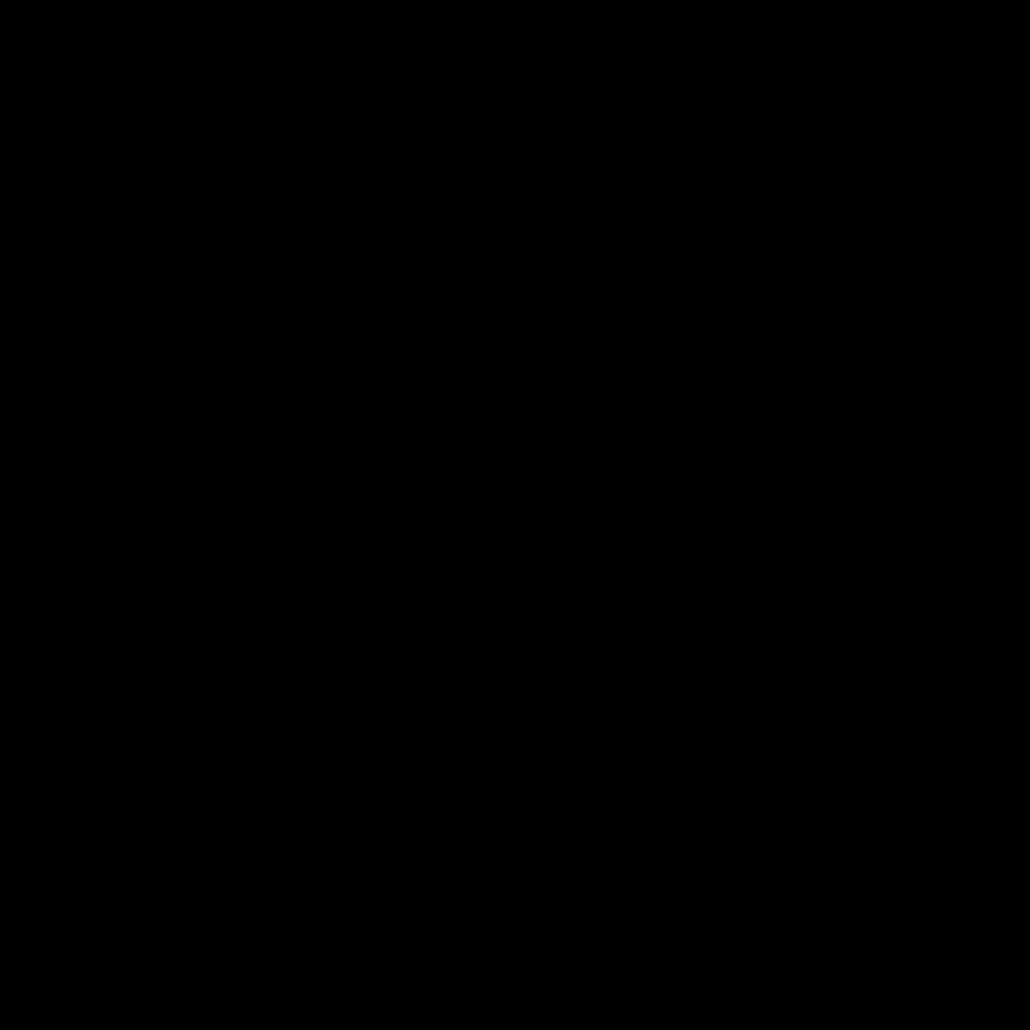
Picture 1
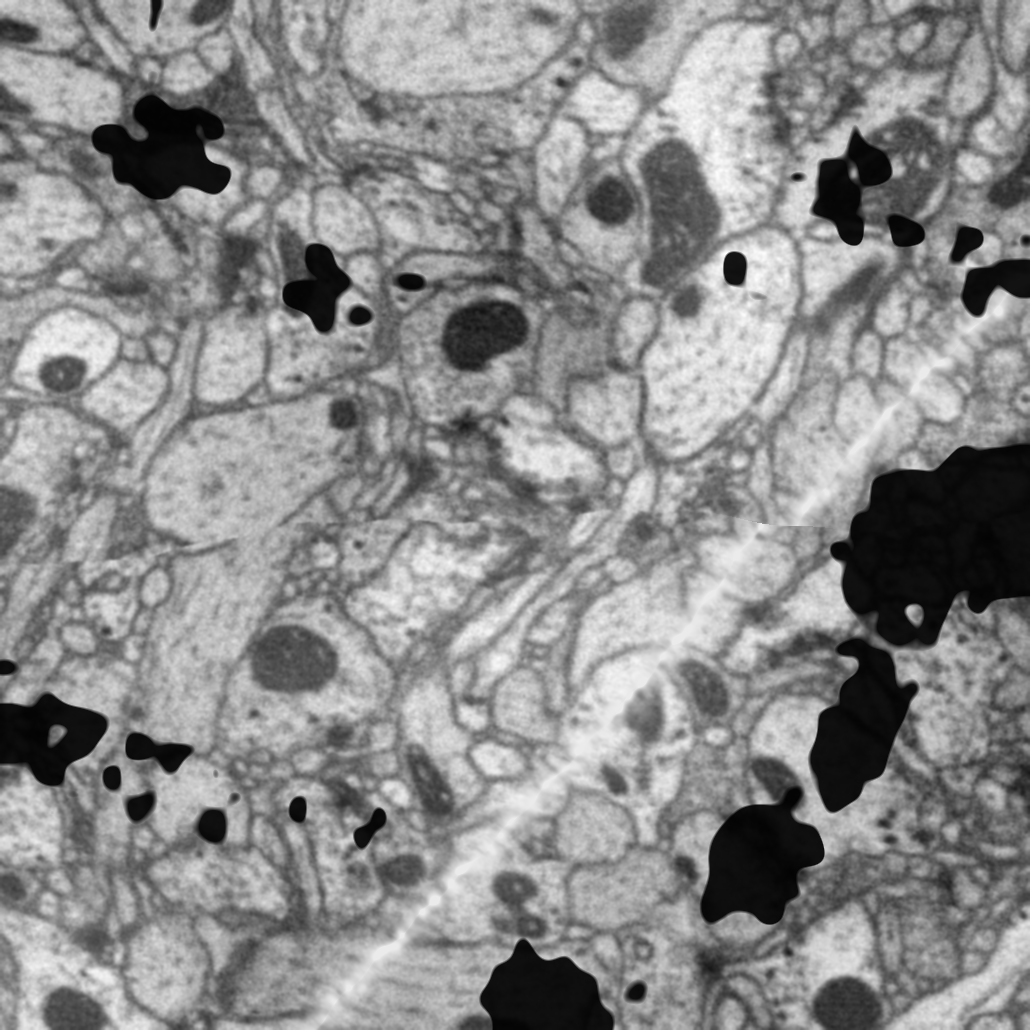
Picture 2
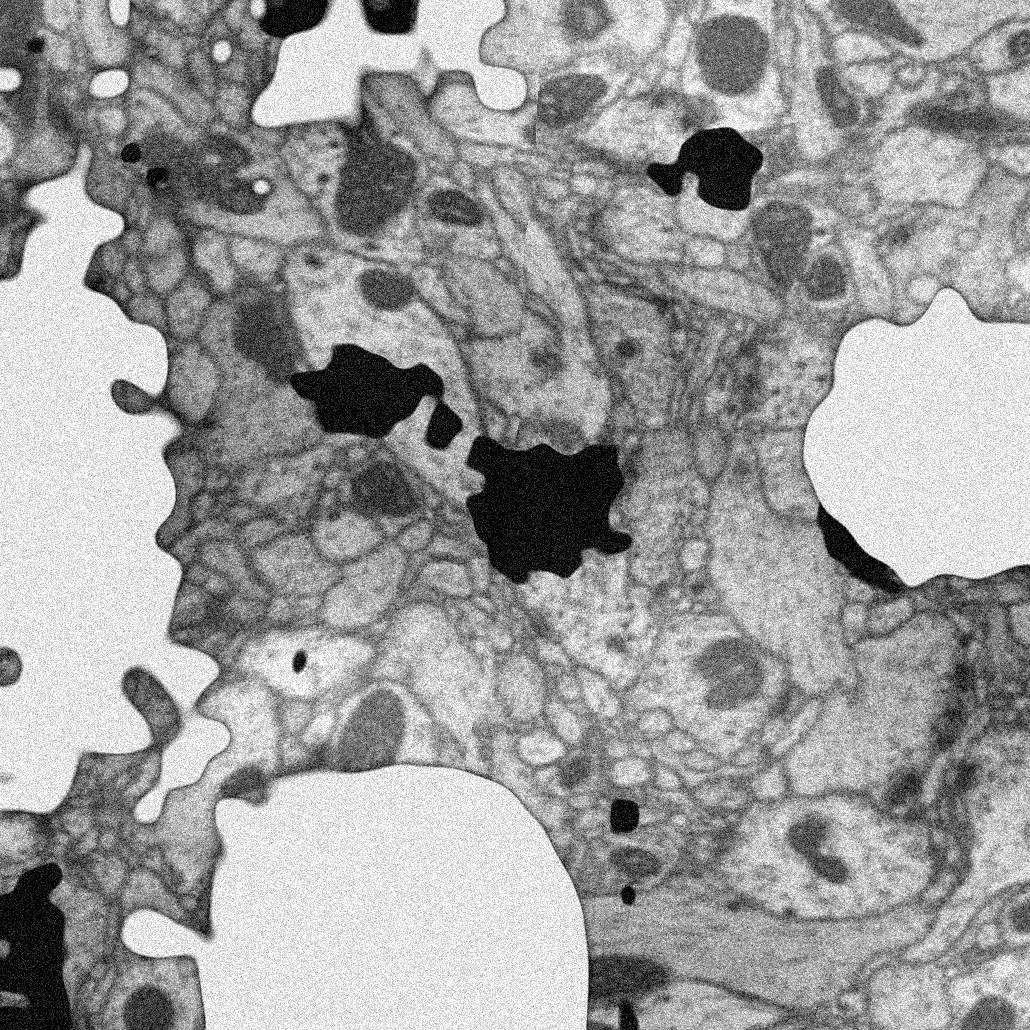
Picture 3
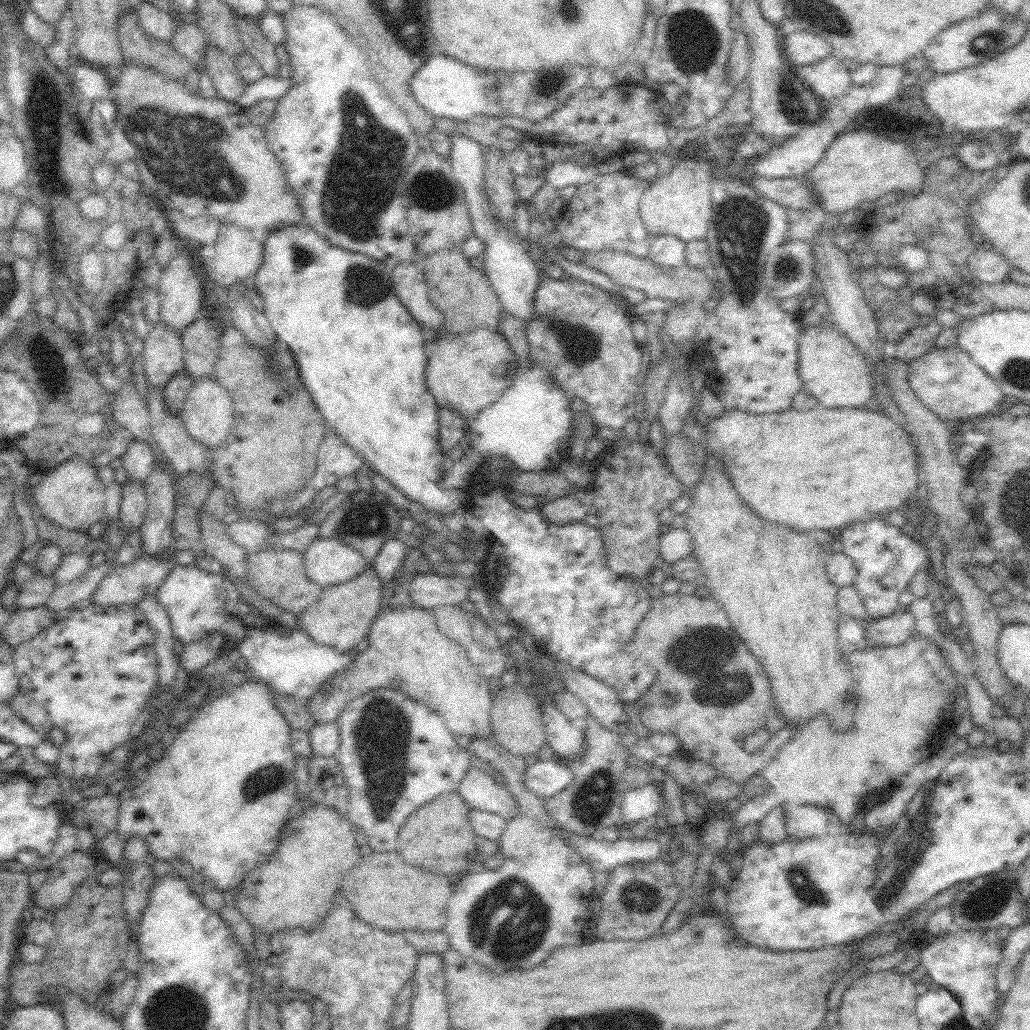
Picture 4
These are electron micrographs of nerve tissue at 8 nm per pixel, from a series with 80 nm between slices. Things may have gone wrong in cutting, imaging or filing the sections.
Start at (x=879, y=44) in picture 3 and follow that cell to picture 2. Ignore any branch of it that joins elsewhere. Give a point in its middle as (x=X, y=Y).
(x=218, y=51)

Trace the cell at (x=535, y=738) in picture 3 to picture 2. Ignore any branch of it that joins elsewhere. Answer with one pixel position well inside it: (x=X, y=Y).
(x=495, y=760)

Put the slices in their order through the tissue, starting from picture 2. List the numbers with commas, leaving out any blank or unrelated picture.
2, 4, 3

